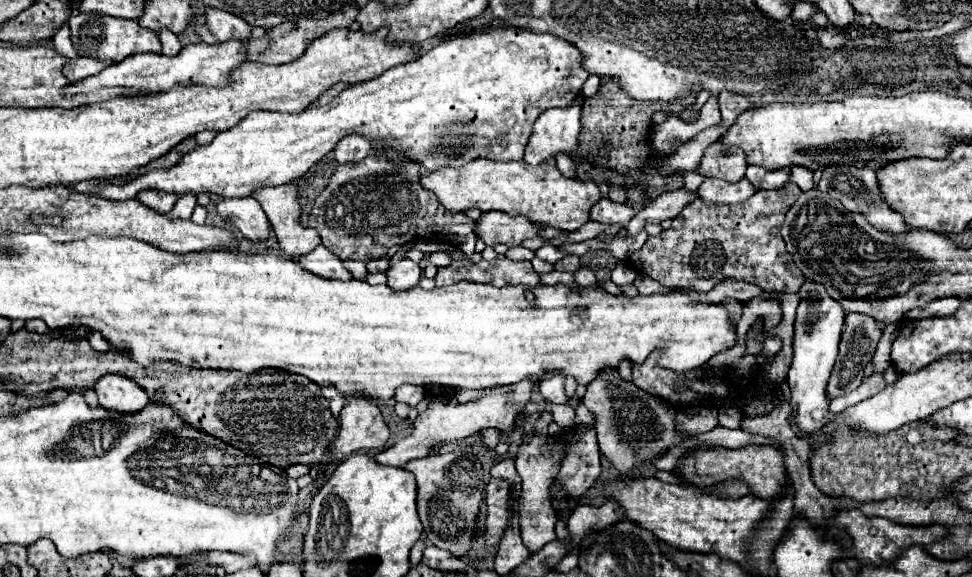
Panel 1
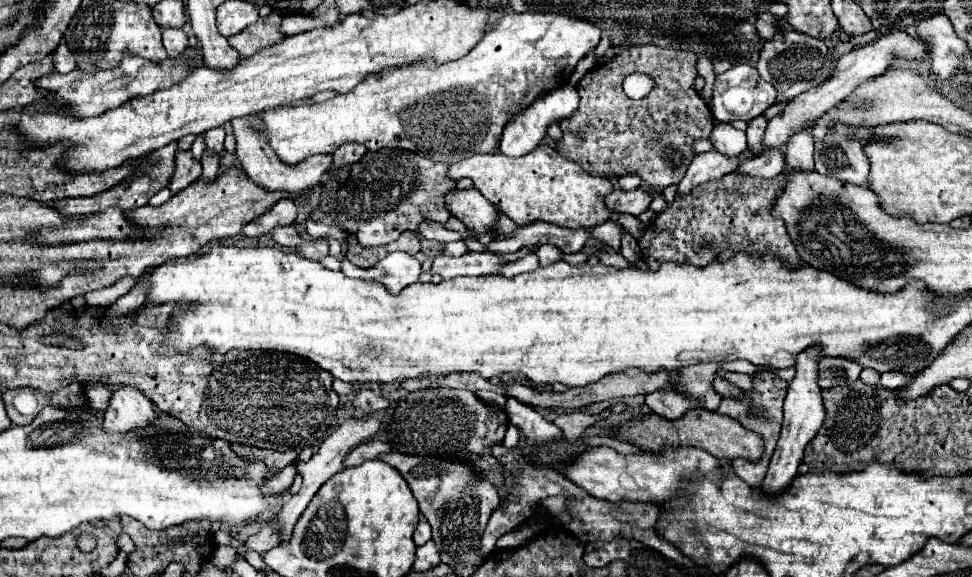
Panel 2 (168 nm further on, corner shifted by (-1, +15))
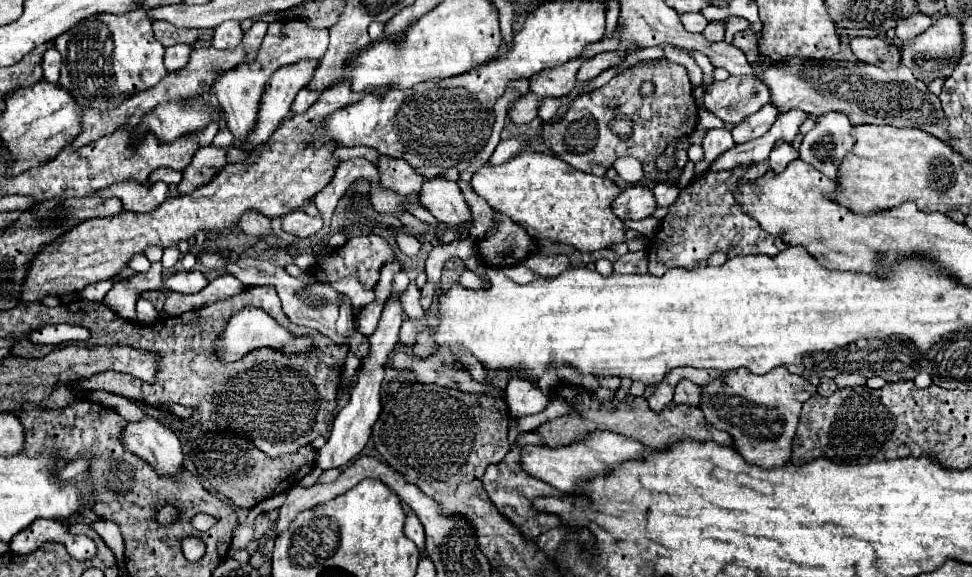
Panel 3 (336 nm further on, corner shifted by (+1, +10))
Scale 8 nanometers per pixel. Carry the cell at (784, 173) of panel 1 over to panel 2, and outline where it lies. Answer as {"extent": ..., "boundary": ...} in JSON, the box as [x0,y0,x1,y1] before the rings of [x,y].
{"extent":[746,115,768,155],"boundary":[[[760,115],[760,117],[756,117],[754,121],[750,121],[748,123],[748,129],[746,129],[746,135],[748,135],[748,147],[750,147],[750,151],[752,153],[756,153],[756,155],[762,155],[764,151],[768,151],[766,147],[764,147],[764,131],[766,131],[766,119]]]}

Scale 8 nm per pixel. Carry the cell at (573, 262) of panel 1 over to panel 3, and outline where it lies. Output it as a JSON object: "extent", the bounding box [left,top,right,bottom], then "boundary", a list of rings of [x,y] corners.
{"extent":[504,264,536,284],"boundary":[[[524,264],[504,268],[504,274],[506,274],[510,280],[514,280],[516,284],[526,284],[526,282],[530,282],[530,280],[534,280],[534,278],[536,278],[536,276],[534,276],[534,272],[532,272],[532,270],[528,270]]]}

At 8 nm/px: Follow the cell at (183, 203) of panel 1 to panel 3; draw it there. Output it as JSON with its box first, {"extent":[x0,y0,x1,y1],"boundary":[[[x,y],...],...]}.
{"extent":[98,182,168,212],"boundary":[[[122,182],[114,184],[108,190],[98,190],[100,198],[118,198],[124,210],[132,212],[152,212],[160,206],[168,196],[168,184],[154,182],[154,184],[138,184],[138,182]]]}

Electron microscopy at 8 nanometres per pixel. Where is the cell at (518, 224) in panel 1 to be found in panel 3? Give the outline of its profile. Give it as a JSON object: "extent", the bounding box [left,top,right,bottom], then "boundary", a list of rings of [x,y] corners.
{"extent":[418,176,472,226],"boundary":[[[442,176],[430,178],[424,182],[418,202],[446,226],[462,226],[472,220],[470,208],[456,182],[450,182]]]}

